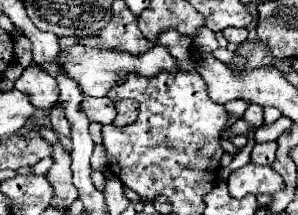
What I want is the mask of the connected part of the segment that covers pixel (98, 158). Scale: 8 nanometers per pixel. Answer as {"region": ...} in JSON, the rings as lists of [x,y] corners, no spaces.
{"region":[[[94,146],[94,154],[92,154],[92,170],[102,170],[106,166],[106,152],[104,146]]]}

